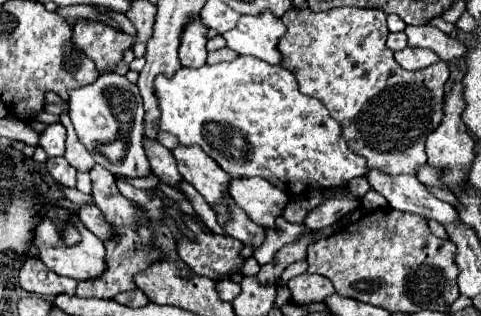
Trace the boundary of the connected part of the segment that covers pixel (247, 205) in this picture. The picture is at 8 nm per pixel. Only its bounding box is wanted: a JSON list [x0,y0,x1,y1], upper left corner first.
[230,177,288,231]

